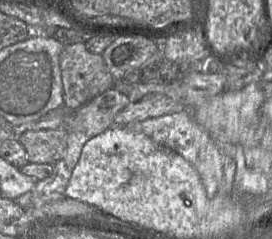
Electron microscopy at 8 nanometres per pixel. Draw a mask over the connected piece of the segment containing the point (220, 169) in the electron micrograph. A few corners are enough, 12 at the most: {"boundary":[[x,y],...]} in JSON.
{"boundary":[[189,110],[123,127],[177,152],[208,198],[231,194],[236,162]]}

